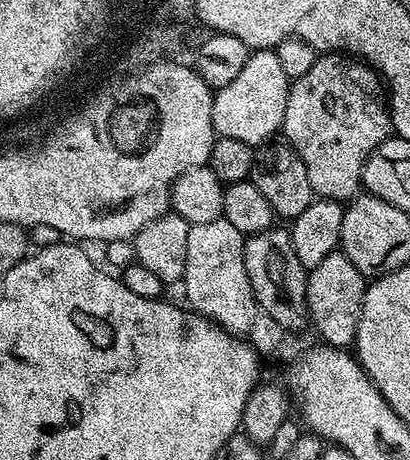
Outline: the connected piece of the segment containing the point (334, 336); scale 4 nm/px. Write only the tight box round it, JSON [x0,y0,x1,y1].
[306,252,365,349]

